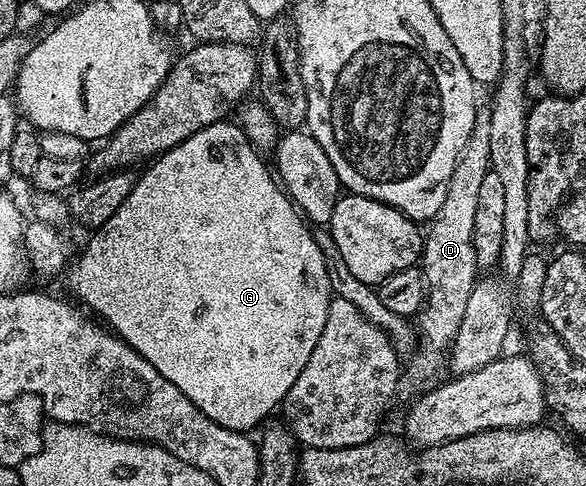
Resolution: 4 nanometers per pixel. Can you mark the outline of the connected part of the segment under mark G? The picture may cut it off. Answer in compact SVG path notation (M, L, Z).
M225 120L223 122L215 122L206 128L202 128L198 132L194 132L194 136L190 136L186 140L182 140L182 144L178 144L174 148L170 148L165 154L160 155L147 167L148 170L143 175L137 177L134 188L130 192L130 196L126 196L126 200L122 200L122 204L118 204L118 212L114 212L114 216L110 216L110 220L106 220L106 224L102 224L91 235L92 239L84 246L84 251L80 254L80 259L72 266L72 290L97 314L100 318L105 318L107 329L115 334L117 338L122 338L124 343L132 350L137 352L146 359L150 364L154 364L154 368L158 368L158 372L162 372L162 376L166 376L166 380L170 380L170 384L174 384L174 388L188 397L189 400L210 420L214 420L214 424L222 424L222 428L230 428L231 430L239 430L241 432L252 432L257 429L269 417L268 413L272 409L279 407L283 403L284 397L290 392L290 388L294 388L294 380L298 380L298 376L302 376L302 368L306 368L306 360L310 360L310 352L314 352L314 344L318 344L318 336L322 336L322 328L326 324L326 312L330 312L330 304L334 297L332 293L332 285L330 284L330 276L326 272L326 260L322 256L322 252L316 243L316 235L310 229L309 223L305 221L299 210L293 206L292 201L288 199L288 195L284 193L284 187L274 177L273 171L263 162L261 151L255 150L250 144L250 140L240 131L239 125L235 121Z

